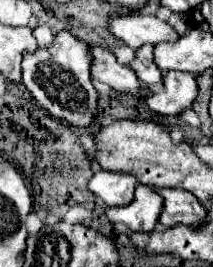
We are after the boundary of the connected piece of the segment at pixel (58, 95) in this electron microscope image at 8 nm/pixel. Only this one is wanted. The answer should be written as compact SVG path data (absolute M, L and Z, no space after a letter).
M61 31L51 47L39 49L23 59L23 85L33 99L45 107L55 119L73 127L89 127L97 117L97 91L91 83L91 51L77 37Z

